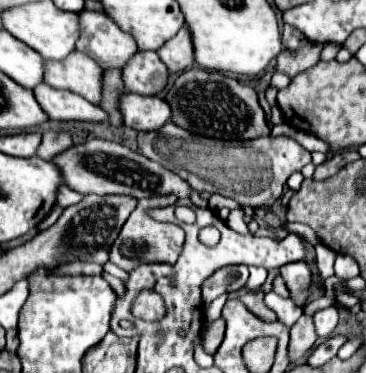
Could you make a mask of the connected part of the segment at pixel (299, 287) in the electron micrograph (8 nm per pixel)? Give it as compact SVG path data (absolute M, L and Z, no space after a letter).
M294 261L294 263L288 263L284 267L280 267L280 273L282 273L282 279L290 291L290 299L296 303L296 305L304 305L304 301L308 299L310 295L310 269L304 261Z

